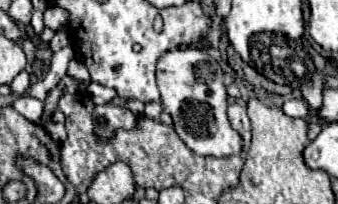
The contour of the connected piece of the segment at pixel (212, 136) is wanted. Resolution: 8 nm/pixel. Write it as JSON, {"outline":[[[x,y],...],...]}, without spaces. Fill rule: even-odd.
{"outline":[[[175,48],[157,64],[157,84],[163,110],[173,118],[173,128],[185,146],[197,156],[233,156],[241,152],[241,136],[227,120],[227,88],[221,66],[203,50]],[[191,104],[191,108],[187,108]],[[207,104],[207,108],[199,108]]]}

